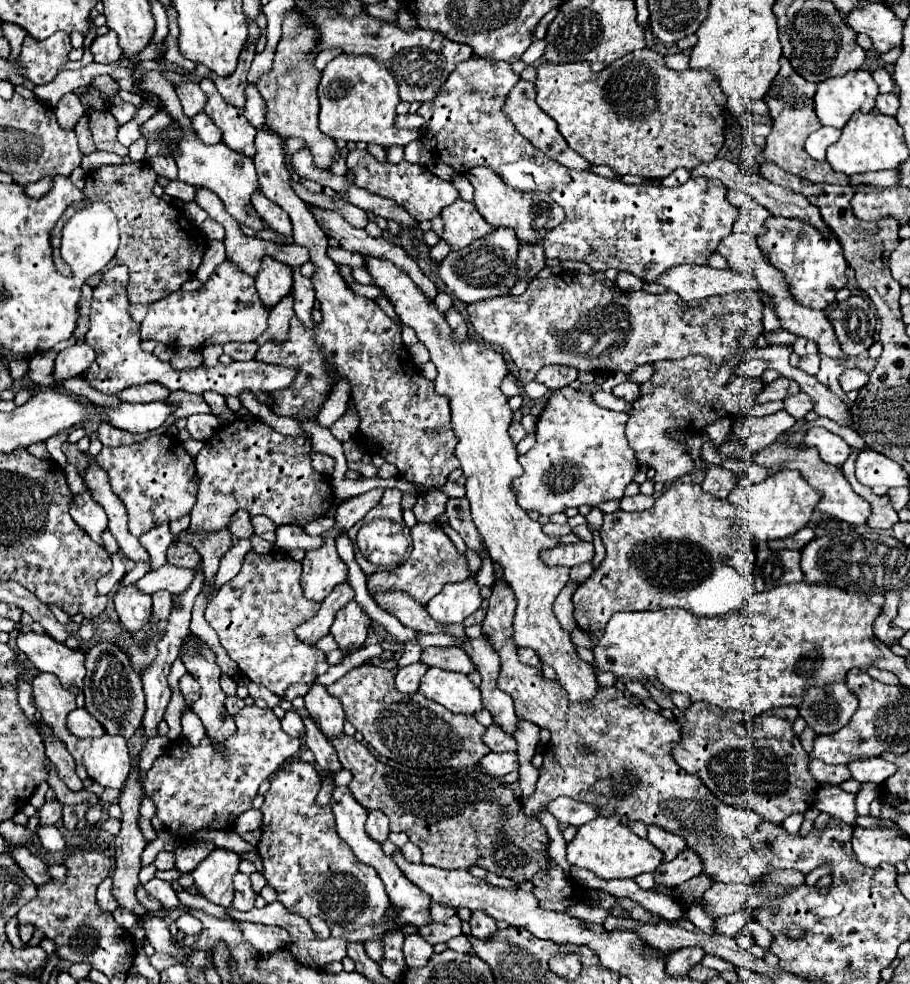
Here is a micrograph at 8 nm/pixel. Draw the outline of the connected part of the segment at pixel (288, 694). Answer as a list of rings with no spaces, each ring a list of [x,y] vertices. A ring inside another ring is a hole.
[[[293,684],[286,690],[282,700],[292,701],[297,697],[303,697],[309,691],[309,688],[310,686],[307,684]]]

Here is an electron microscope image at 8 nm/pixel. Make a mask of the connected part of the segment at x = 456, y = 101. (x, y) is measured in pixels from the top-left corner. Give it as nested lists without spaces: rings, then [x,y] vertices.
[[[469,58],[455,66],[443,88],[429,102],[423,102],[417,114],[425,118],[427,132],[435,138],[437,156],[451,166],[453,170],[465,174],[471,168],[485,166],[497,172],[497,176],[515,190],[545,190],[559,206],[563,206],[567,218],[563,224],[549,230],[543,240],[545,256],[559,260],[583,260],[593,270],[605,272],[609,268],[627,270],[639,276],[643,282],[655,282],[659,272],[675,264],[707,264],[707,258],[717,250],[721,238],[731,232],[737,208],[725,200],[727,188],[715,178],[689,178],[685,184],[667,188],[661,184],[655,186],[627,186],[619,180],[603,178],[593,172],[569,170],[559,162],[547,158],[537,150],[529,140],[525,140],[503,114],[503,100],[517,84],[519,76],[511,70],[509,64],[499,60]]]

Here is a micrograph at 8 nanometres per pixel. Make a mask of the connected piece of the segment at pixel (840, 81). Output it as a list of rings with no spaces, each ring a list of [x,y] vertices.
[[[853,70],[853,72],[847,72],[845,76],[829,78],[829,80],[821,82],[817,86],[813,102],[815,102],[815,114],[823,126],[843,128],[855,112],[865,112],[865,114],[871,112],[875,106],[875,98],[877,98],[877,84],[871,76],[871,72]]]

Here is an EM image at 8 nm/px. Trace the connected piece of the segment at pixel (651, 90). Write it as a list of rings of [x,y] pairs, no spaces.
[[[649,48],[635,50],[615,60],[601,72],[593,72],[589,62],[541,62],[535,70],[539,108],[557,122],[569,148],[583,156],[589,164],[605,164],[619,176],[633,174],[649,180],[661,180],[677,168],[691,170],[701,162],[713,160],[723,146],[725,118],[721,104],[725,104],[725,98],[711,72],[669,70],[663,66],[663,56]]]

